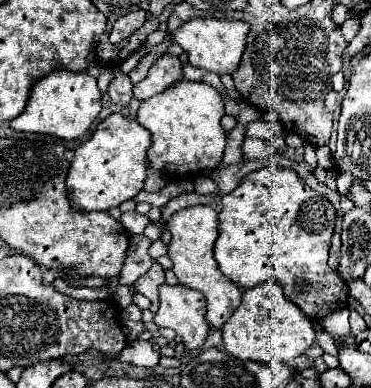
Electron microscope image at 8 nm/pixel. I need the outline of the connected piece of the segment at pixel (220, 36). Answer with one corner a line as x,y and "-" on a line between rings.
193,18
193,20
185,22
183,26
179,26
177,32
171,34
171,38
189,54
191,66
223,76
223,74
233,74
237,70
237,64
241,62
241,56
243,56
245,44
247,44
245,42
247,32
249,32
247,22
217,20
217,18

